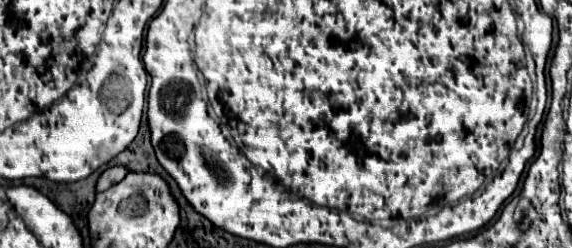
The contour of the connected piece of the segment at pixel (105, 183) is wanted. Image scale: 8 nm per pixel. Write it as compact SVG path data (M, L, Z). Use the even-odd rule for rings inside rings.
M115 165L115 167L107 167L103 173L101 173L101 177L99 177L99 181L97 181L97 191L105 191L105 189L109 189L109 187L113 187L115 183L119 183L125 175L129 173L129 169L127 169L127 165Z

